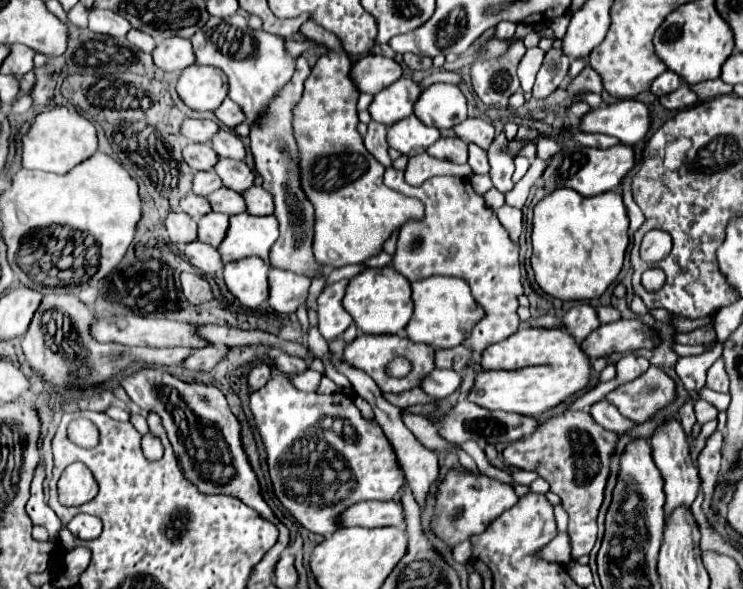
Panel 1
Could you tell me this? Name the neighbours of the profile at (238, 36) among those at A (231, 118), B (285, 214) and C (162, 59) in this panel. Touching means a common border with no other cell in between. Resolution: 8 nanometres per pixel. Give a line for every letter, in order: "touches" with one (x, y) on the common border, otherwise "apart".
A: touches (238, 105)
B: touches (278, 94)
C: touches (192, 49)

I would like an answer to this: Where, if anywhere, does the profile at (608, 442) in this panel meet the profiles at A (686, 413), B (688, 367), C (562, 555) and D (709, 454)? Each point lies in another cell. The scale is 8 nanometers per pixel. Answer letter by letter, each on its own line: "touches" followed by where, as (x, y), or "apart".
A: apart
B: apart
C: touches (571, 544)
D: apart

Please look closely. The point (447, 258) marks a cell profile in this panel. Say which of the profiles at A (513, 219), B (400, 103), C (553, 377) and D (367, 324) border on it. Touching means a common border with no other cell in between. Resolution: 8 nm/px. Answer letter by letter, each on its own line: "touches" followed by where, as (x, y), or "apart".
A: touches (504, 226)
B: apart
C: touches (499, 341)
D: touches (400, 273)

